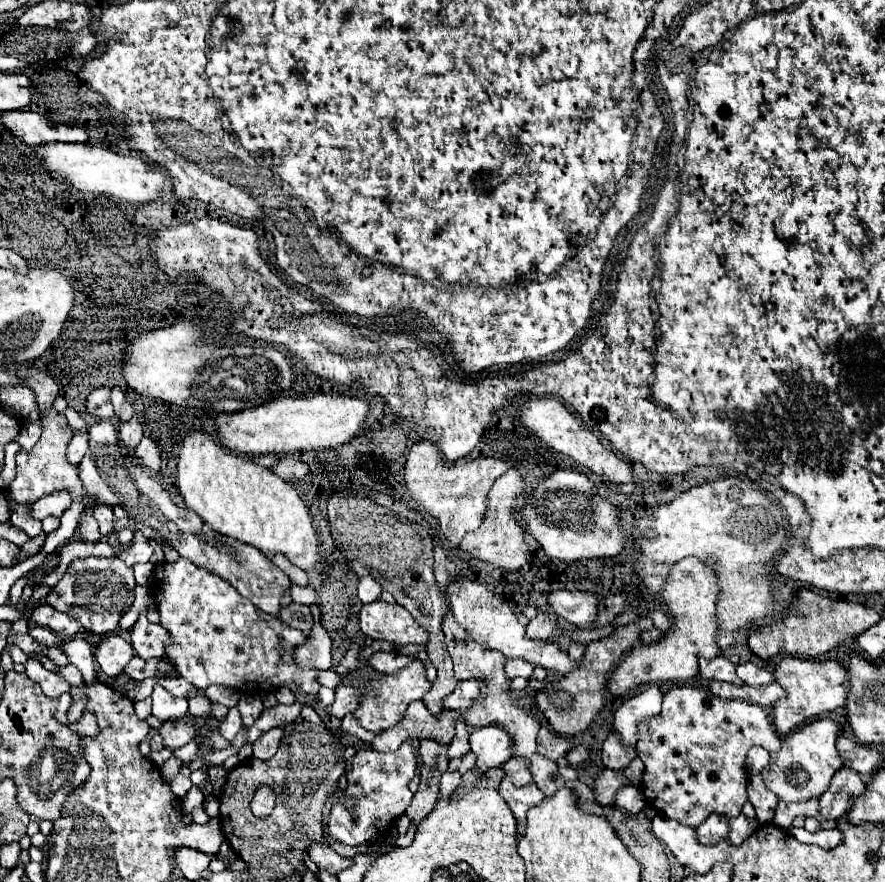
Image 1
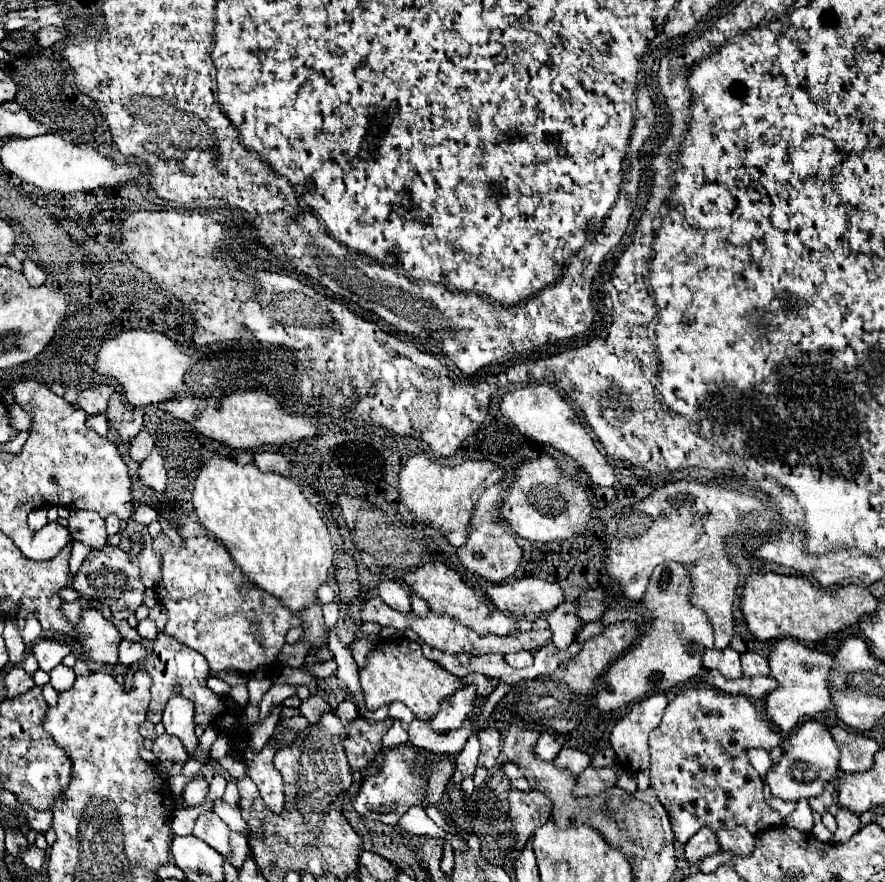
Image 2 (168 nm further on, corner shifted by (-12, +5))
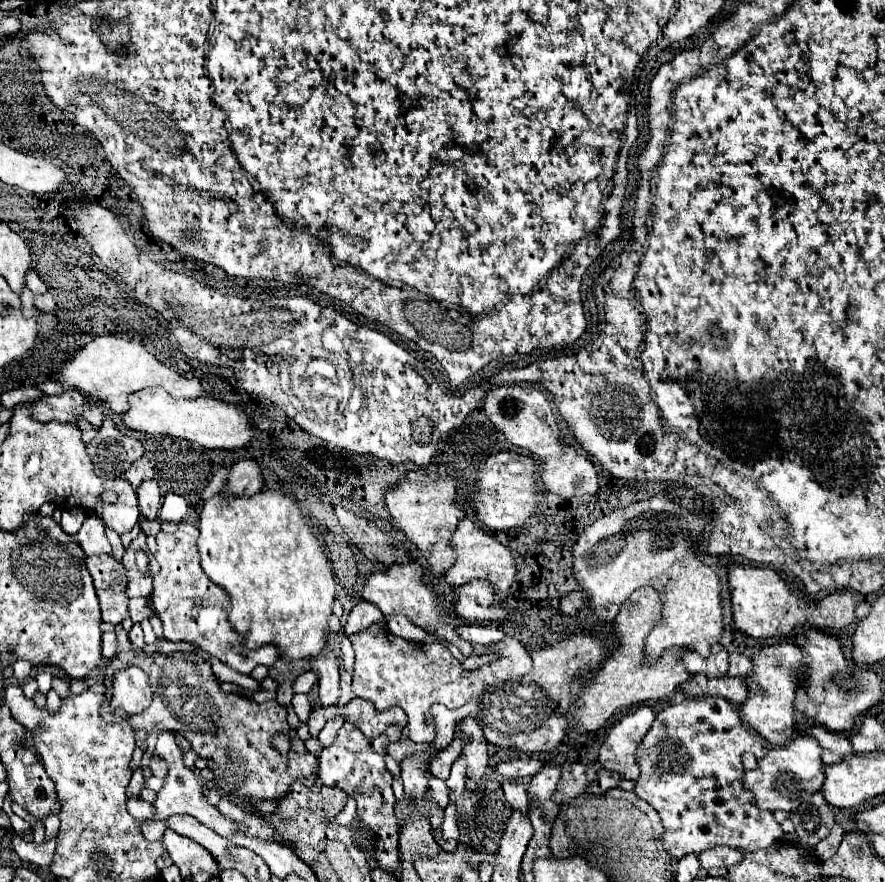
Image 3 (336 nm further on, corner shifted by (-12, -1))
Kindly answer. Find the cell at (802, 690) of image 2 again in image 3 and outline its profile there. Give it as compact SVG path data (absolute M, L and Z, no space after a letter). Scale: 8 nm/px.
M773 644L765 646L753 656L751 674L745 676L747 684L747 700L739 706L743 722L755 730L761 738L769 744L779 746L789 740L795 726L795 710L793 698L799 680L799 664L801 664L801 650L795 644Z

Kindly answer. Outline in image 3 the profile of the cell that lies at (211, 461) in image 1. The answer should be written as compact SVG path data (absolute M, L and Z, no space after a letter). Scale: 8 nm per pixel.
M257 492L253 496L225 498L215 494L203 504L199 520L199 552L205 574L231 598L229 622L243 644L253 650L263 644L275 644L279 656L287 660L317 656L329 636L329 616L335 600L335 578L325 548L317 542L309 522L301 516L291 496L281 492Z

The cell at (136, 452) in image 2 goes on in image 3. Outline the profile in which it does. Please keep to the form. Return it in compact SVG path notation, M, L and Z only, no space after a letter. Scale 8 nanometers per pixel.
M147 456L139 458L137 462L133 462L133 466L125 472L125 480L127 480L135 490L137 490L145 480L149 480L149 478L153 478L153 468L151 468Z

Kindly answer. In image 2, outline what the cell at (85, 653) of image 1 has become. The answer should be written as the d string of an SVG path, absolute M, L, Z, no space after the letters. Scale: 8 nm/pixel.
M39 638L33 642L31 652L35 654L39 668L45 672L51 672L55 666L61 664L61 660L77 650L77 642L65 642L65 640L55 640L55 638Z

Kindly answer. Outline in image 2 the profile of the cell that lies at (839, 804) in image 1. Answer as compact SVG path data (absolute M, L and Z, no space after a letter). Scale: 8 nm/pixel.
M829 782L827 786L825 786L825 792L821 794L821 796L817 796L817 798L811 798L809 800L809 804L811 804L811 808L813 810L817 810L817 812L831 812L833 816L839 812L839 804L837 804L837 788L835 788L835 784L833 782Z

